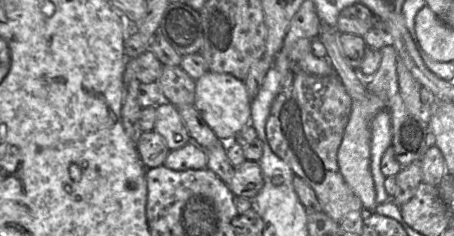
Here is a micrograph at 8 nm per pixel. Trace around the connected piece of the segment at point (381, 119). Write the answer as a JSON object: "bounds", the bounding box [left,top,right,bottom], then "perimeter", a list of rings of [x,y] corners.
{"bounds":[370,108,391,205],"perimeter":[[[385,108],[377,113],[371,122],[370,170],[374,180],[377,205],[391,199],[385,190],[384,181],[386,177],[380,168],[381,158],[391,144],[391,118],[388,109]]]}

